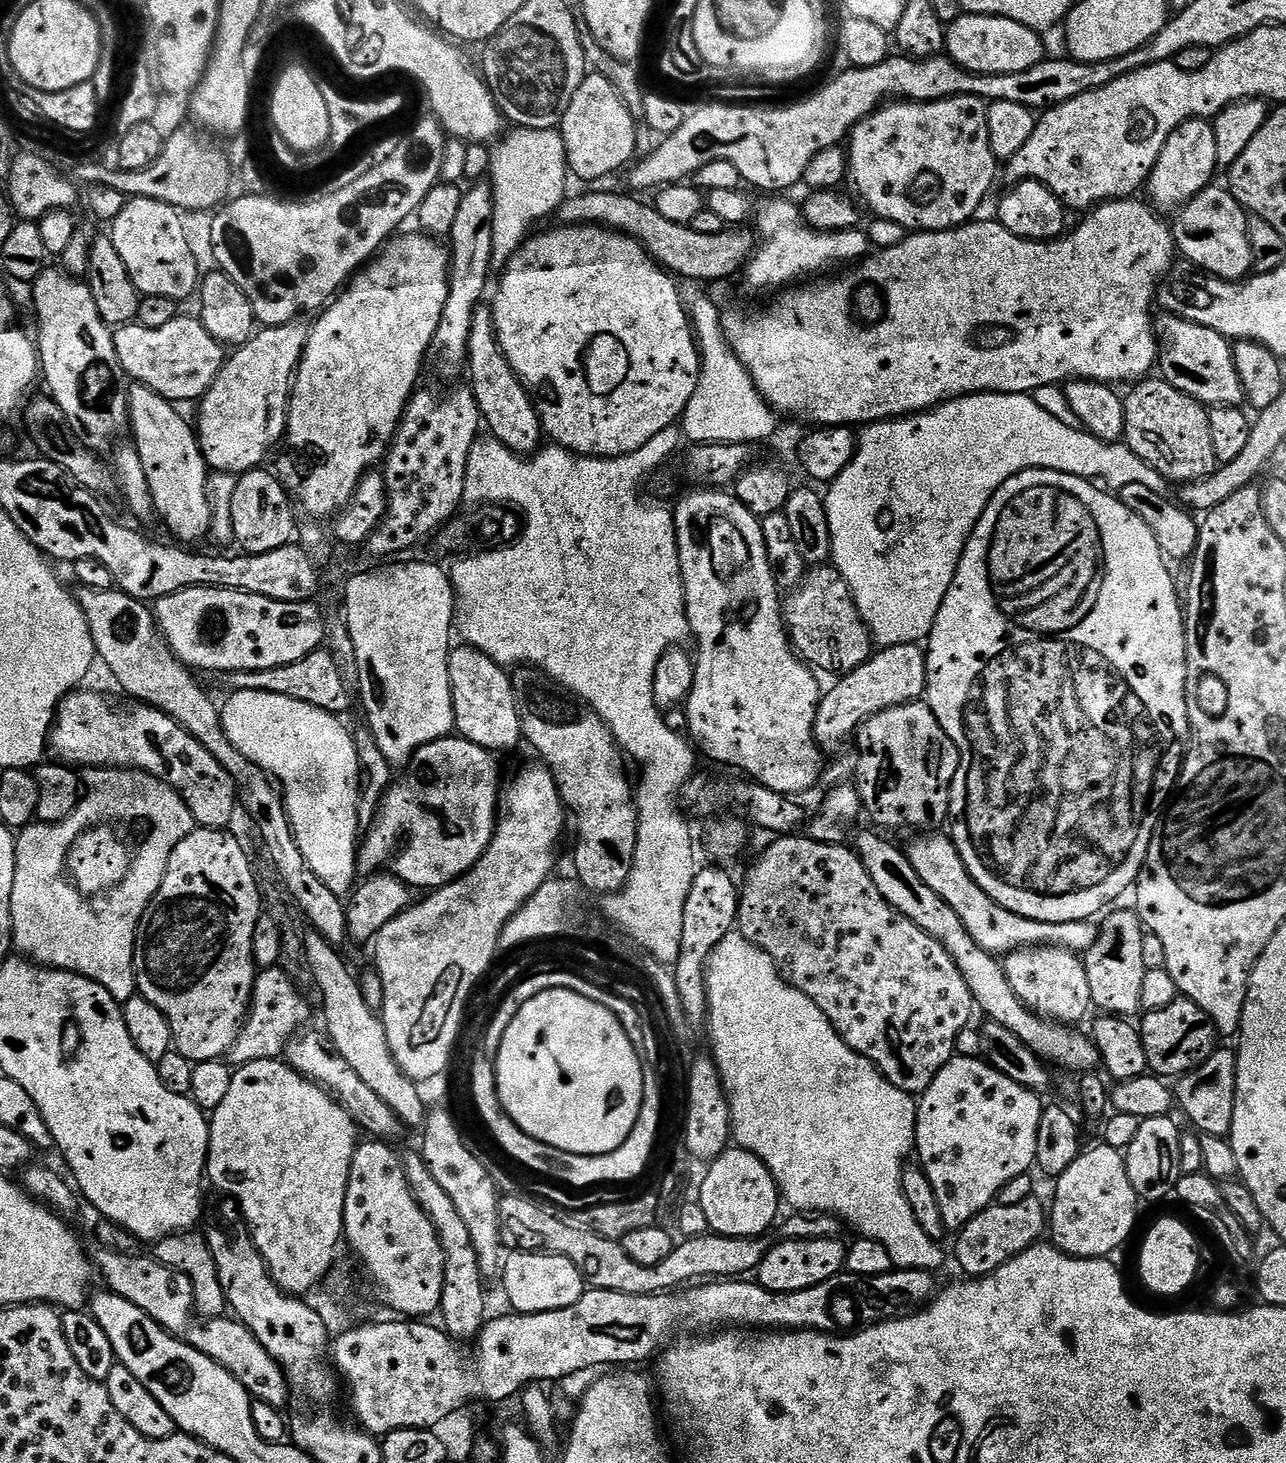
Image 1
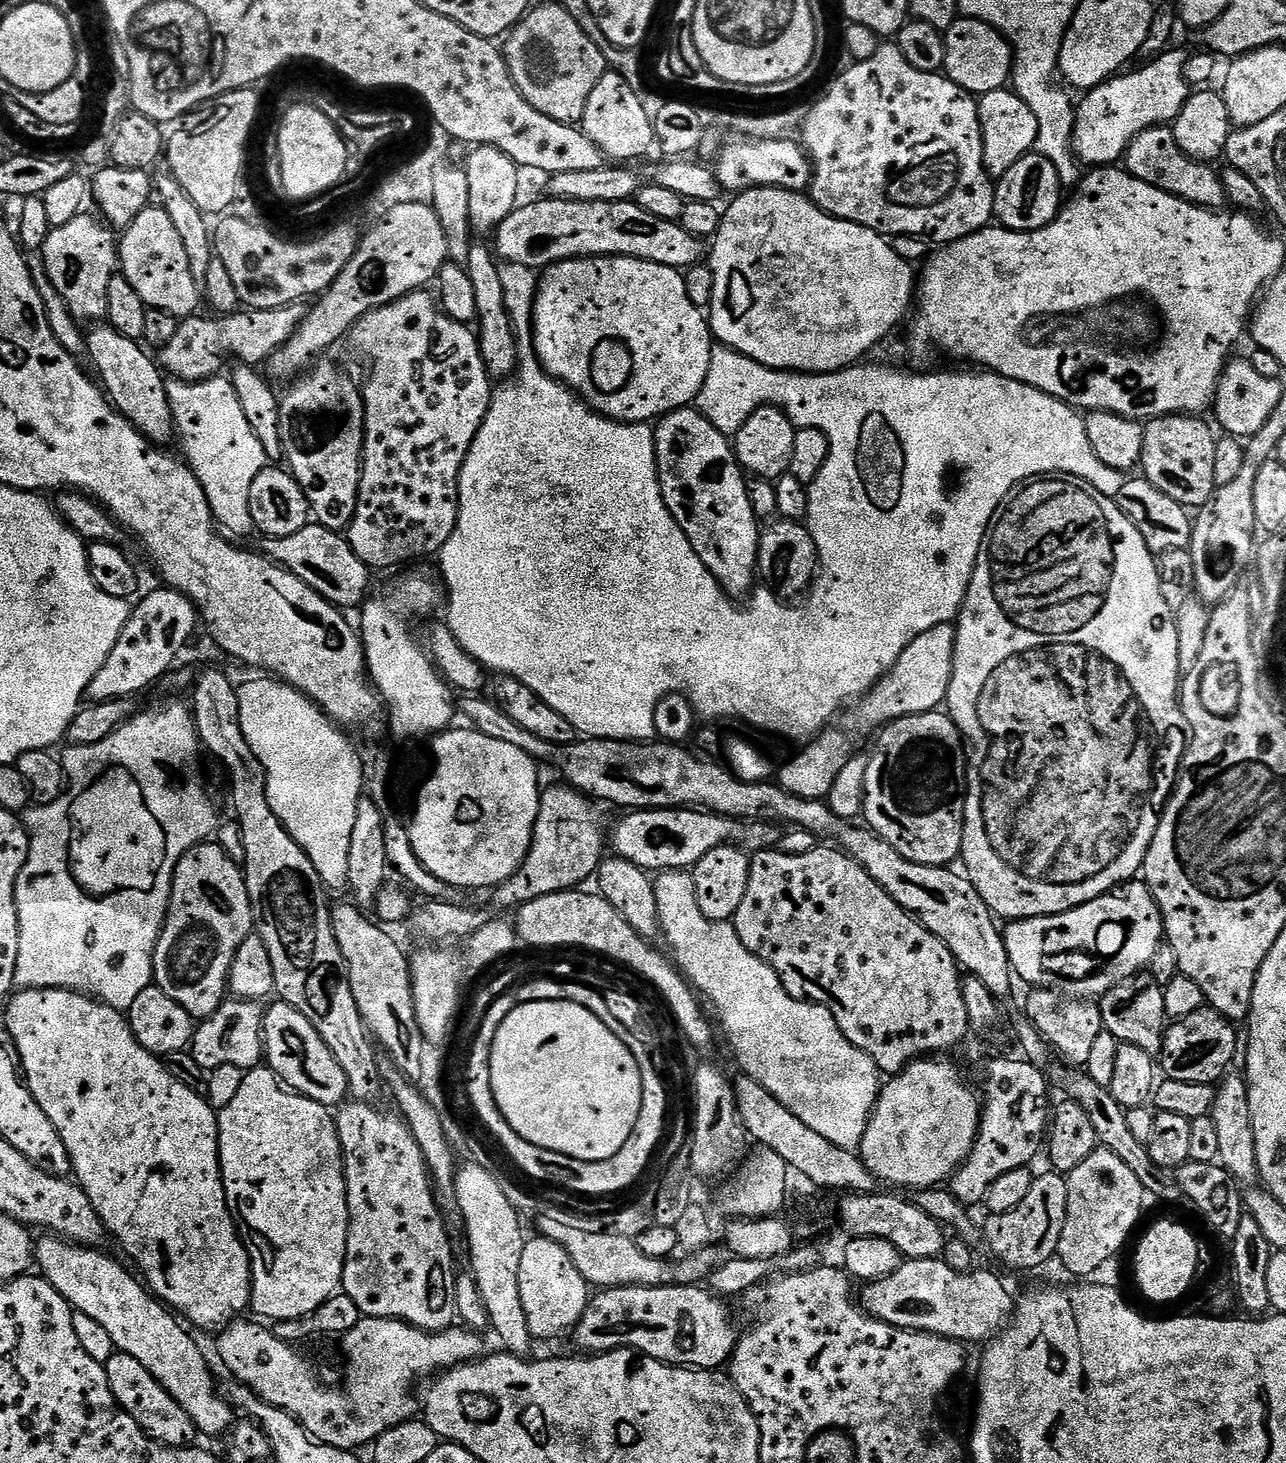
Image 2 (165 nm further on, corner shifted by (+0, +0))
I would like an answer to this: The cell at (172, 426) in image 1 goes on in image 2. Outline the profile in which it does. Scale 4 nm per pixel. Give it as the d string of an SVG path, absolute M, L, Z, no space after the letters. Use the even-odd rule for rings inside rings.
M111 326L93 328L96 329L87 333L87 359L92 360L96 367L95 375L105 393L116 405L117 412L121 412L152 443L161 446L168 446L171 440L173 443L176 423L172 420L166 376L161 365L153 357L152 361L147 356L149 353L137 341L118 334Z

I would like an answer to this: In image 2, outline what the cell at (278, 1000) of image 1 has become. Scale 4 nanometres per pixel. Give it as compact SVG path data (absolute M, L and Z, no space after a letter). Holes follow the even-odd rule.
M225 999L217 1012L195 1025L190 1045L194 1062L198 1062L198 1066L202 1066L205 1073L213 1072L218 1066L238 1066L244 1073L251 1068L261 1067L264 1060L264 1010L265 1005L255 1000Z

